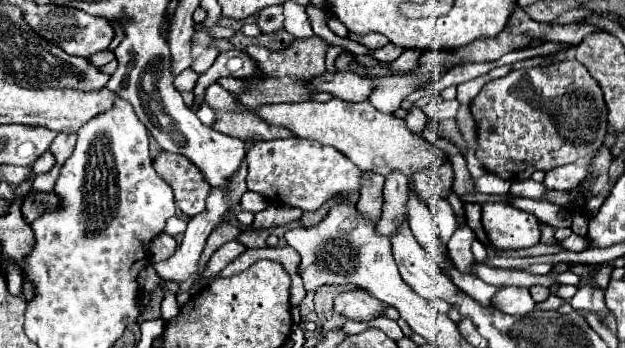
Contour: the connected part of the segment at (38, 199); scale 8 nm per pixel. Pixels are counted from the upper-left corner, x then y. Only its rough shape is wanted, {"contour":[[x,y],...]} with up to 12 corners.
{"contour":[[30,189],[22,199],[22,217],[32,223],[54,211],[58,195]]}

